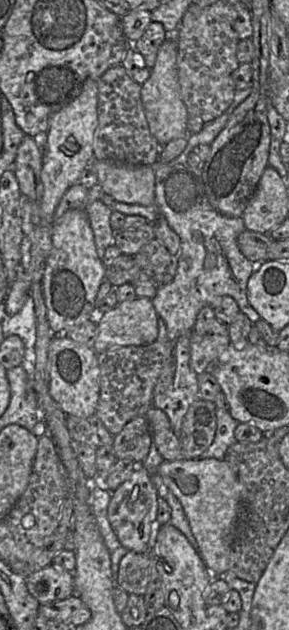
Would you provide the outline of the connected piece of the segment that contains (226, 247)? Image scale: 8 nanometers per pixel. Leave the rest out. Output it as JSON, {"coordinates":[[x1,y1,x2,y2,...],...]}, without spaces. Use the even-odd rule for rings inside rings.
{"coordinates":[[251,87,243,90,236,90,234,99,228,109,216,119,203,124,203,128,196,134,189,134,188,143,183,152,174,160,168,163,162,163,159,160,151,165,155,171,155,203,151,206,141,206,135,204,126,204,116,201,112,196,104,194,100,199,103,204,110,207,113,211,117,210,125,215,139,215,144,217,149,223,153,223,158,214,165,217,169,227,179,236,181,249,178,256,178,268,173,281,165,286,157,288,155,297,151,300,155,311,165,322,169,340,176,339,185,332,193,331,196,317,199,311,211,306,216,308,220,305,224,296,232,297,238,304,242,313,248,316,251,322,255,323,260,319,257,311,250,305,247,299,247,283,249,277,255,271,258,263,249,261,240,251,238,246,238,236,246,227,242,217,228,217,215,210,209,203,202,181,203,168,190,168,187,163,188,155,195,147,201,144,211,145,219,133,224,129,234,110,251,94],[207,255,216,256,216,266,211,269,204,267,204,260]]}

